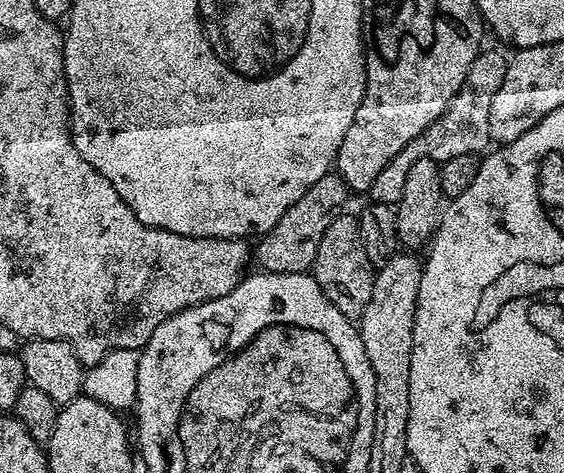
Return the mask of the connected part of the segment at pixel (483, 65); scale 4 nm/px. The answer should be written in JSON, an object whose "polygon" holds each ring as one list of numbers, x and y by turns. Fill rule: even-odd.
{"polygon":[[483,50,478,54,464,85,456,93,445,113,436,121,432,121,432,125,424,129,424,133,412,137,412,141,408,141,408,145,404,145,404,149,400,149,400,153,396,153,396,157,392,157,388,165,384,165,384,169,380,169,380,177,372,181,368,192,374,203,397,205,401,194,404,193,408,169,420,158,432,158,435,162,443,164,452,161,452,157,478,155,491,146,488,113,492,113,492,97,496,97,496,89,500,89,504,81,507,62,507,56,502,56,498,51]]}

